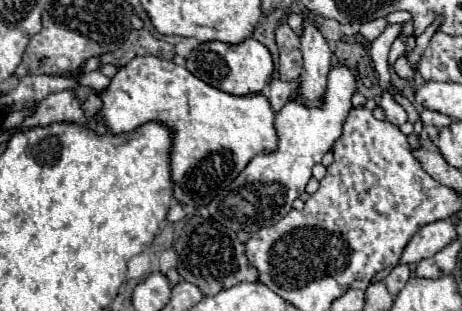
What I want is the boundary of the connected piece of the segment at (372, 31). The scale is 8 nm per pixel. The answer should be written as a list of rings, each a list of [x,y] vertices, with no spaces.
[[[376,19],[376,21],[368,21],[364,25],[360,25],[360,35],[366,39],[366,41],[374,41],[384,29],[386,29],[386,19]]]

